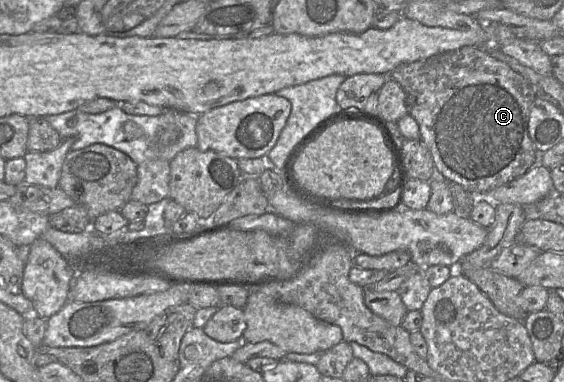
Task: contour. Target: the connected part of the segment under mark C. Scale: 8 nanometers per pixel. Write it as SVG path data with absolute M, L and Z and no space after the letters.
M464 46L454 51L439 53L427 59L409 64L401 64L390 72L389 78L395 80L408 96L408 113L417 122L420 139L431 153L435 172L449 183L455 183L476 197L484 197L489 191L508 184L524 175L536 164L541 164L541 154L536 150L528 132L530 109L536 99L536 94L530 83L508 64L495 58L483 47Z

